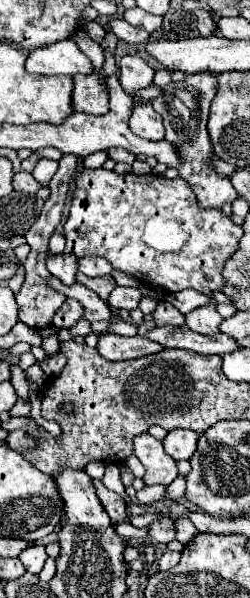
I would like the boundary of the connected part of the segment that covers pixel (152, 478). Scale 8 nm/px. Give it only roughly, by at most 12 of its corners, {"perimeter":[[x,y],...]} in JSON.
{"perimeter":[[149,433],[133,437],[133,453],[147,469],[147,485],[177,477],[173,457]]}

